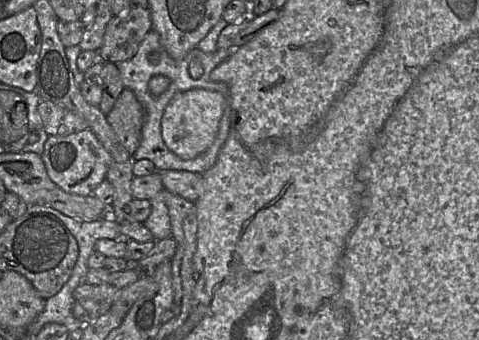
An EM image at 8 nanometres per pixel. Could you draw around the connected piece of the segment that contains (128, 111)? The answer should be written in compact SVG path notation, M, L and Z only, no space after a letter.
M124 87L106 117L120 144L133 155L140 144L144 122L144 109L134 93Z

